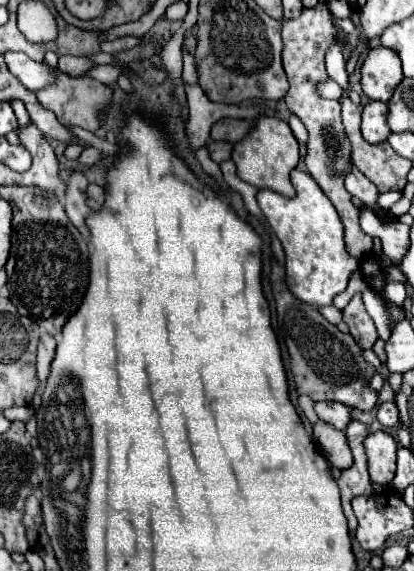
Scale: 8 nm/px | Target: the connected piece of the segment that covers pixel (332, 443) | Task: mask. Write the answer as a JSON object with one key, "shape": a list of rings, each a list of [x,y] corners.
{"shape":[[[317,421],[313,425],[313,439],[331,467],[347,469],[349,465],[353,465],[353,455],[349,453],[349,445],[343,431],[329,427],[329,423]]]}

